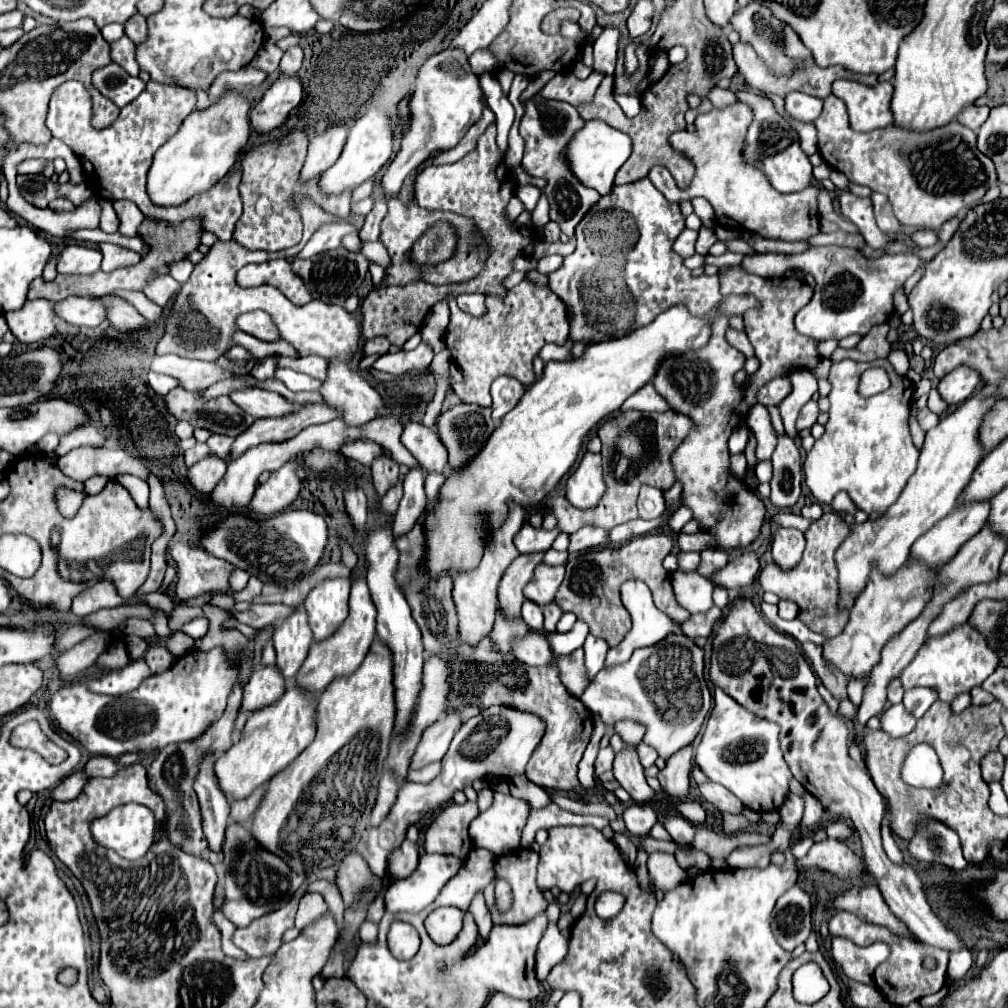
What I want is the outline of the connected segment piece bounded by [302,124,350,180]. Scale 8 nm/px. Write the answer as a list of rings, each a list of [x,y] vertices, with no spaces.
[[[332,124],[322,134],[310,140],[308,158],[302,168],[302,180],[318,176],[338,160],[338,154],[342,154],[342,146],[346,142],[348,130],[350,130],[350,124]]]

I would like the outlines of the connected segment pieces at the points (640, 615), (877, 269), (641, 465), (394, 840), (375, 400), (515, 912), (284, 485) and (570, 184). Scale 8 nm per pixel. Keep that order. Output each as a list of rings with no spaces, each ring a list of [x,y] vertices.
[[[628,580],[622,584],[622,602],[626,606],[626,610],[630,612],[630,618],[632,618],[632,630],[626,634],[626,638],[608,650],[606,654],[606,660],[604,660],[604,668],[612,668],[612,666],[618,666],[622,662],[626,662],[630,658],[630,654],[636,650],[636,648],[644,648],[644,646],[652,646],[656,642],[660,642],[666,634],[674,632],[678,628],[678,624],[674,624],[666,614],[662,614],[654,602],[652,602],[652,596],[650,596],[650,590],[648,586],[642,582],[642,580]]]
[[[812,246],[800,254],[754,254],[754,256],[746,256],[742,262],[742,268],[746,272],[758,274],[758,276],[778,276],[780,270],[790,270],[790,268],[798,268],[798,270],[806,270],[814,276],[816,280],[816,288],[808,306],[804,306],[798,314],[796,314],[796,328],[800,334],[810,336],[814,340],[842,340],[850,334],[860,334],[866,336],[874,326],[884,324],[888,320],[888,316],[894,312],[894,294],[896,290],[900,290],[904,286],[904,282],[918,270],[924,270],[926,262],[916,254],[916,250],[908,250],[906,254],[884,254],[882,258],[876,260],[864,260],[864,256],[860,254],[860,250],[856,248],[844,248],[844,246]]]
[[[630,412],[616,414],[606,420],[598,428],[598,436],[602,440],[602,464],[604,464],[604,480],[608,482],[608,490],[592,510],[574,508],[564,496],[556,498],[550,514],[556,518],[556,528],[566,534],[574,534],[582,526],[602,526],[612,530],[618,524],[630,522],[638,518],[638,492],[640,486],[656,486],[660,490],[672,488],[676,482],[676,474],[670,462],[672,452],[682,444],[688,432],[694,428],[692,418],[682,416],[678,412]]]
[[[490,706],[482,710],[478,716],[464,722],[462,728],[456,732],[446,756],[442,758],[442,774],[428,784],[412,784],[408,780],[402,782],[398,798],[388,816],[382,820],[380,826],[370,828],[366,838],[358,844],[356,850],[370,866],[370,872],[378,878],[386,878],[388,854],[392,854],[404,842],[408,826],[416,824],[426,812],[450,802],[456,790],[470,786],[474,780],[496,778],[512,782],[516,776],[522,776],[542,734],[544,734],[544,722],[540,718],[528,712],[500,706]]]
[[[294,196],[293,201],[305,228],[302,242],[280,252],[250,252],[238,246],[234,240],[230,242],[216,242],[212,250],[206,254],[206,258],[196,264],[190,280],[180,288],[180,292],[174,298],[172,316],[166,322],[166,334],[160,338],[156,346],[156,354],[178,354],[184,358],[198,358],[198,360],[214,360],[222,356],[230,348],[230,336],[236,330],[236,318],[250,310],[264,310],[272,316],[274,326],[278,328],[278,334],[282,340],[292,344],[300,356],[318,354],[328,360],[328,378],[326,378],[326,394],[324,402],[328,406],[338,408],[344,412],[344,422],[350,422],[352,426],[360,426],[374,416],[384,412],[384,400],[368,384],[368,380],[356,372],[354,358],[360,350],[360,322],[340,304],[326,304],[322,300],[312,300],[304,306],[294,306],[286,296],[278,292],[278,288],[242,288],[236,282],[236,272],[250,264],[250,262],[268,262],[272,258],[292,258],[296,256],[302,246],[310,240],[310,236],[316,232],[316,228],[324,222],[328,222],[330,214],[320,208],[314,200],[306,196]]]
[[[516,850],[512,854],[508,854],[508,856],[496,858],[496,866],[494,866],[496,874],[498,874],[498,878],[504,878],[512,886],[514,902],[512,902],[512,908],[506,914],[498,912],[496,902],[486,902],[488,908],[490,908],[490,912],[492,912],[494,924],[524,924],[530,918],[534,918],[536,914],[540,914],[540,912],[546,910],[548,902],[542,896],[542,892],[536,888],[536,860],[538,860],[538,854],[534,850]]]
[[[290,460],[280,470],[270,472],[270,478],[256,488],[250,508],[260,516],[272,516],[286,510],[296,500],[302,486],[298,478],[300,466],[300,460]]]
[[[532,96],[526,106],[524,106],[524,116],[520,122],[520,136],[526,142],[524,148],[524,158],[522,158],[522,168],[536,178],[546,180],[544,194],[550,202],[550,220],[554,220],[560,226],[560,232],[566,234],[568,238],[574,236],[576,224],[582,220],[582,216],[588,212],[592,204],[598,202],[600,194],[594,192],[588,186],[582,186],[578,178],[574,178],[570,170],[570,162],[564,156],[566,146],[574,138],[574,134],[584,126],[584,120],[580,118],[578,110],[566,102],[558,100],[544,100],[540,96]]]

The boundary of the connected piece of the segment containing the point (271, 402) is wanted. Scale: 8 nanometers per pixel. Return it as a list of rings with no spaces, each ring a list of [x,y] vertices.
[[[248,386],[242,390],[234,390],[228,394],[230,400],[234,400],[244,412],[248,412],[254,418],[270,418],[270,416],[284,416],[290,414],[294,408],[276,392]]]

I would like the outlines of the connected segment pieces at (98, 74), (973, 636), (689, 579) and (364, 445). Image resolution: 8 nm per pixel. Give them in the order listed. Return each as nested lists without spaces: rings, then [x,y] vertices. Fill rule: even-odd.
[[[118,64],[104,66],[104,68],[96,70],[92,80],[94,80],[94,86],[104,96],[108,96],[118,108],[132,102],[146,88],[146,84],[138,76],[130,76]]]
[[[962,624],[948,634],[930,638],[914,656],[914,660],[902,670],[902,688],[936,688],[942,702],[950,704],[958,694],[970,692],[974,686],[980,686],[998,666],[998,654],[988,648],[984,636]]]
[[[674,572],[672,574],[672,586],[674,586],[676,602],[682,608],[686,608],[690,614],[706,612],[706,610],[710,610],[710,606],[714,606],[714,602],[712,602],[714,586],[704,576],[676,574]]]
[[[364,440],[364,442],[350,442],[350,444],[346,444],[346,446],[342,448],[342,452],[344,452],[344,456],[360,462],[366,470],[370,470],[370,466],[372,466],[372,462],[374,462],[376,458],[388,454],[388,452],[386,452],[382,446],[378,446],[376,442],[366,442],[366,440]]]

